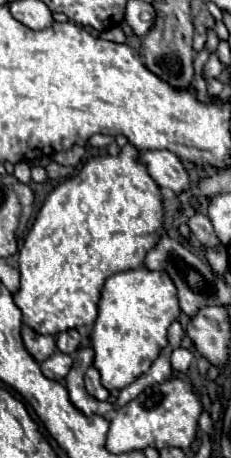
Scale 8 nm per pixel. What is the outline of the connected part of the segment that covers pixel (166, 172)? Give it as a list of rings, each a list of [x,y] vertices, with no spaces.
[[[167,149],[139,151],[139,161],[147,167],[147,173],[159,187],[169,187],[175,193],[189,187],[189,177],[175,153]]]

